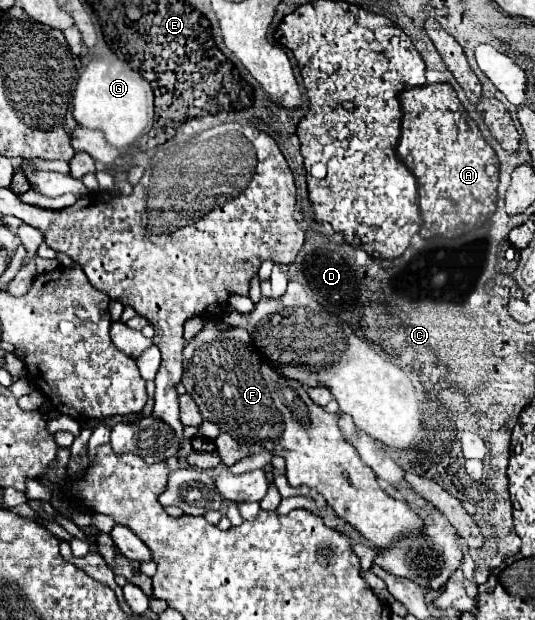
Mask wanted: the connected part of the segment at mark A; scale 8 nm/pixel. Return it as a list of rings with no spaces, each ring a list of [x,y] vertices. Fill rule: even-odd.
[[[425,84],[417,88],[407,88],[399,94],[399,102],[403,108],[403,122],[401,122],[403,128],[397,144],[397,156],[417,178],[419,202],[421,202],[419,236],[457,238],[473,228],[481,228],[481,224],[495,212],[495,204],[497,204],[499,164],[493,148],[485,142],[477,124],[469,118],[467,110],[457,100],[457,94],[449,84],[431,84],[431,86]]]

